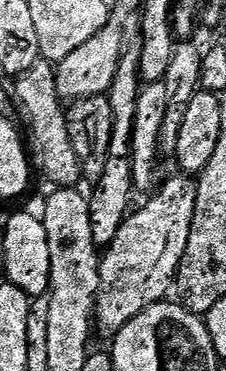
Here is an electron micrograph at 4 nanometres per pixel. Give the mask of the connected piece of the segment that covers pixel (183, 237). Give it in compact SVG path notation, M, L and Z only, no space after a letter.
M191 176L168 177L139 211L128 213L100 261L100 290L95 305L97 330L114 336L141 312L164 301L177 282L197 208L198 185Z

